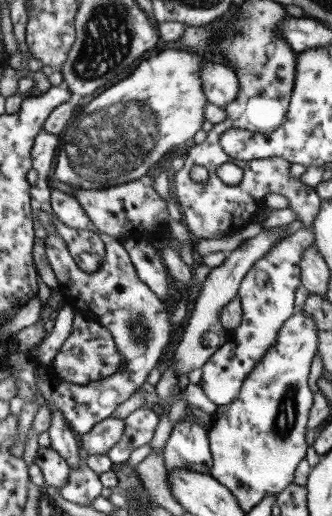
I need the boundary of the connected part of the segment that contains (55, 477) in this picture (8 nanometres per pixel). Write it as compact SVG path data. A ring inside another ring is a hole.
M50 446L48 448L38 447L33 466L40 468L45 487L53 486L54 488L58 488L59 491L66 484L70 467Z

